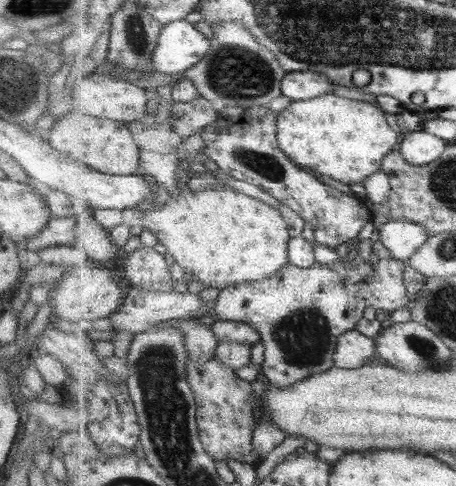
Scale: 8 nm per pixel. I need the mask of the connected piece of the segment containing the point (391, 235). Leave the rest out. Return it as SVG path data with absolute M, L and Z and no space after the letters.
M391 220L380 227L380 241L391 252L391 257L409 263L417 251L429 241L429 230L424 225L419 225L409 220Z

